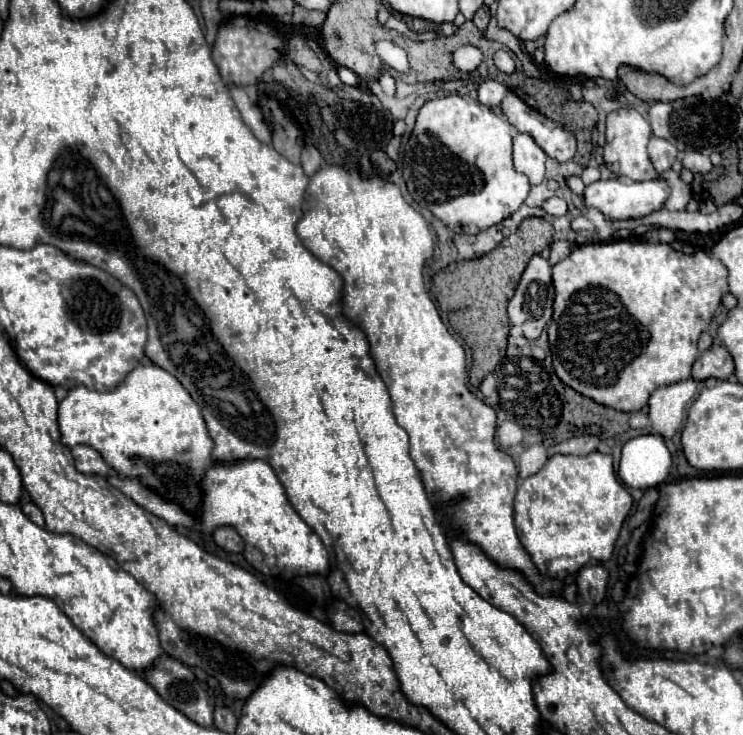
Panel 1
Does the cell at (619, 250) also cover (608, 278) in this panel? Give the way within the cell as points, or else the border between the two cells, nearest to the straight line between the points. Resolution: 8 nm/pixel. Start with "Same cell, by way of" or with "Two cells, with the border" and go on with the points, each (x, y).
Same cell, by way of (609, 262)

